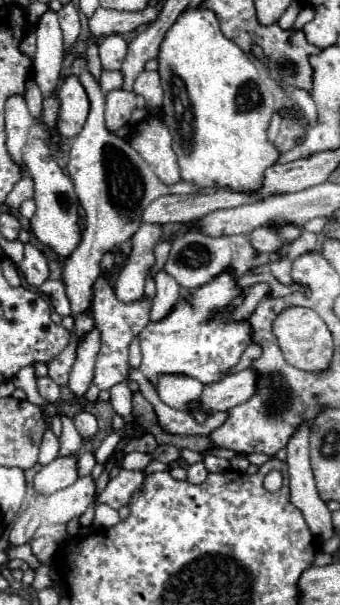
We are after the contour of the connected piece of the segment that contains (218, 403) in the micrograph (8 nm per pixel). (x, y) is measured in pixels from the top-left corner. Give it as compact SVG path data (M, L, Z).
M252 369L226 375L220 379L220 383L208 383L204 385L204 391L200 395L200 403L204 403L204 411L190 411L190 415L198 421L204 423L208 417L220 411L228 411L244 401L248 401L256 391L256 373Z

